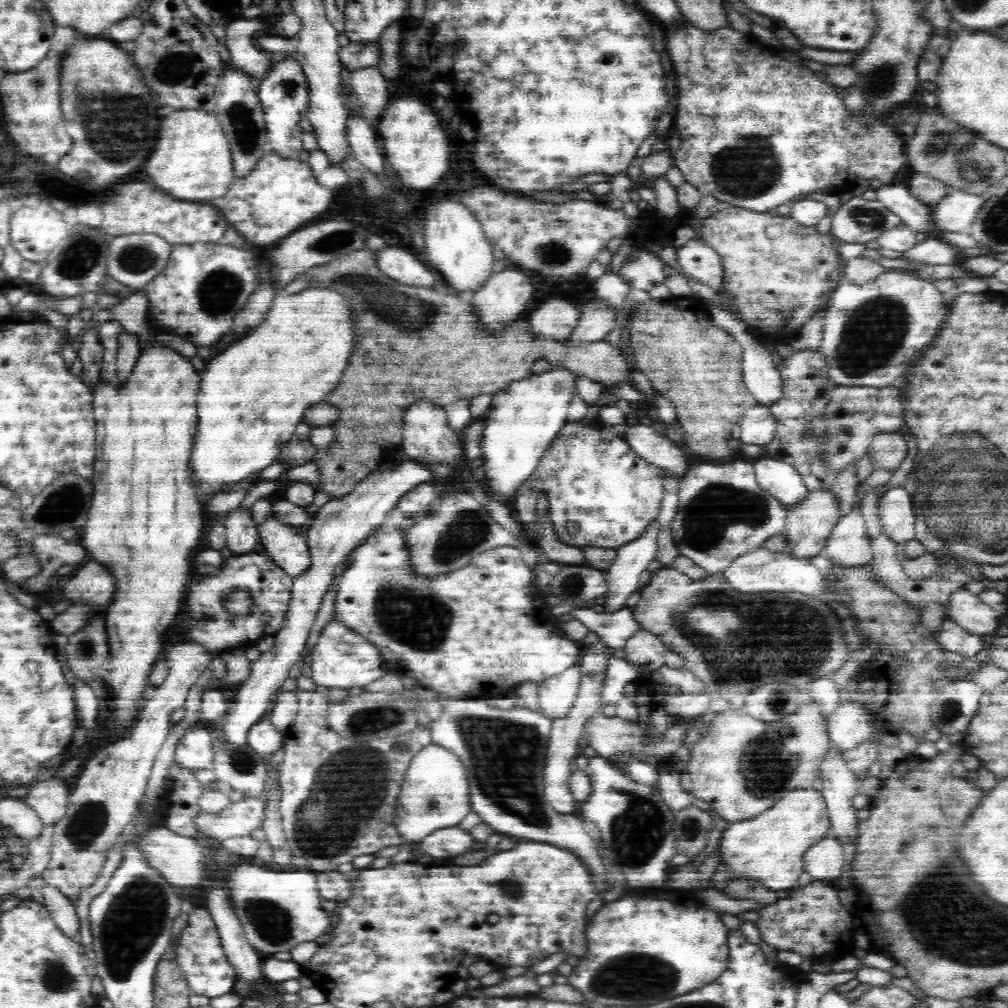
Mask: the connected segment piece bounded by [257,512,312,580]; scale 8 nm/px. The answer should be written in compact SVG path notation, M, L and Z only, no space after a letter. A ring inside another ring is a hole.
M273 512L266 522L257 526L260 548L268 553L283 574L296 580L299 574L310 569L312 562L307 536L301 534L298 527L279 522Z

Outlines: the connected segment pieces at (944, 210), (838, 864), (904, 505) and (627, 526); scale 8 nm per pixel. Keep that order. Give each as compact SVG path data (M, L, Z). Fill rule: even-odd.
M949 192L940 202L934 204L932 223L940 232L966 232L970 224L976 220L978 210L982 208L982 200L976 194L968 192Z
M828 836L816 841L803 856L805 871L816 880L840 877L844 866L844 850L838 838Z
M906 487L888 489L878 502L880 525L885 536L895 544L915 539L916 520L912 497Z
M580 420L567 422L549 443L534 469L534 480L529 478L523 484L548 496L552 528L559 542L617 550L657 522L664 496L664 469L644 460L608 425L598 428L584 426ZM568 522L578 522L578 534L568 534Z

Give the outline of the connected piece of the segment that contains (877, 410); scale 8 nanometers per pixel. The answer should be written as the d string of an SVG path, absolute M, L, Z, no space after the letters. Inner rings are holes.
M896 384L885 387L873 386L842 386L832 389L827 406L827 433L830 442L826 444L826 463L828 469L836 469L838 473L848 465L852 465L867 452L872 437L882 432L898 431L904 425L902 403L900 400L899 386Z

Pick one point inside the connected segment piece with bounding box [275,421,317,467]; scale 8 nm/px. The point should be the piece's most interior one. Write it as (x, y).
(299, 450)

